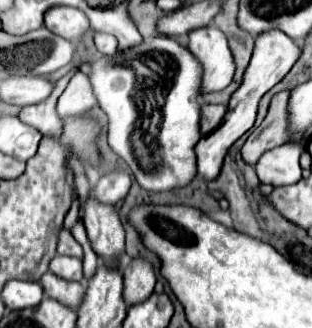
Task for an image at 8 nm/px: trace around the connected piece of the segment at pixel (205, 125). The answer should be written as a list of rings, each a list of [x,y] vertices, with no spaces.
[[[207,103],[201,105],[201,121],[199,121],[201,135],[207,135],[213,129],[217,129],[225,113],[227,113],[227,105],[207,105]]]

